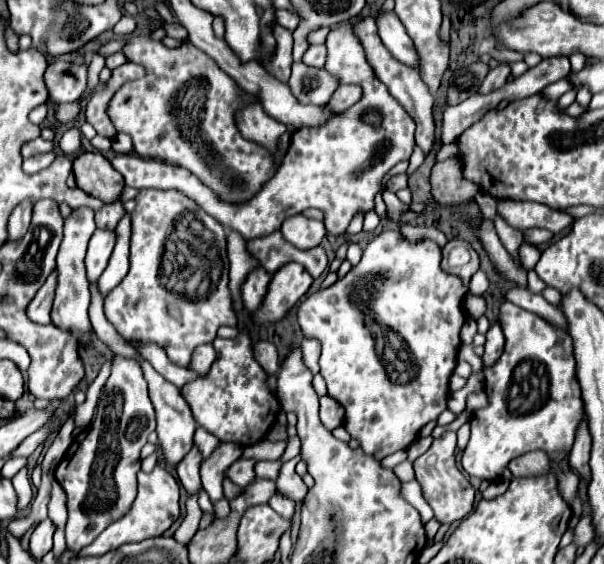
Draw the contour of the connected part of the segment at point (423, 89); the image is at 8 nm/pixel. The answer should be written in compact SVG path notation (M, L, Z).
M365 16L365 18L357 18L353 22L353 34L357 36L357 40L361 42L363 50L365 50L365 56L367 56L367 62L371 64L375 76L387 86L389 94L413 116L415 124L417 124L417 132L415 132L415 142L417 146L427 154L431 144L433 144L433 130L435 130L435 124L433 124L433 116L431 116L431 108L433 108L433 96L429 94L427 86L423 84L423 80L419 78L419 72L411 66L405 66L401 62L397 62L391 52L383 46L379 34L377 34L377 24L375 24L375 18L373 16Z

